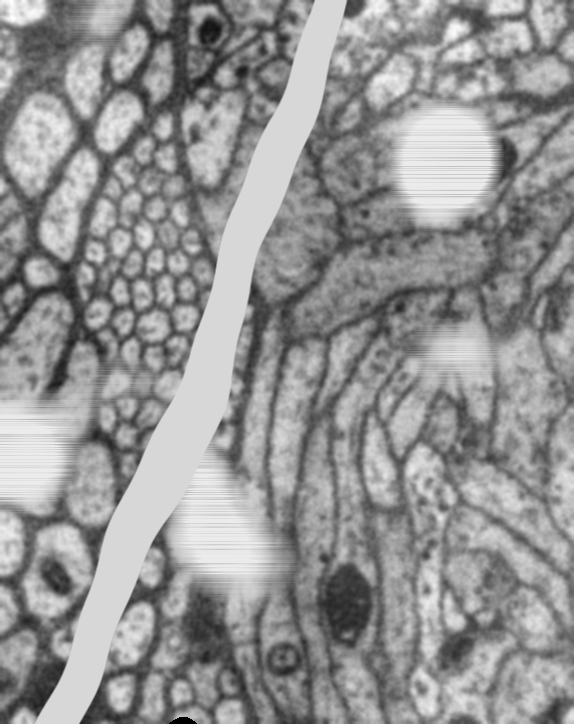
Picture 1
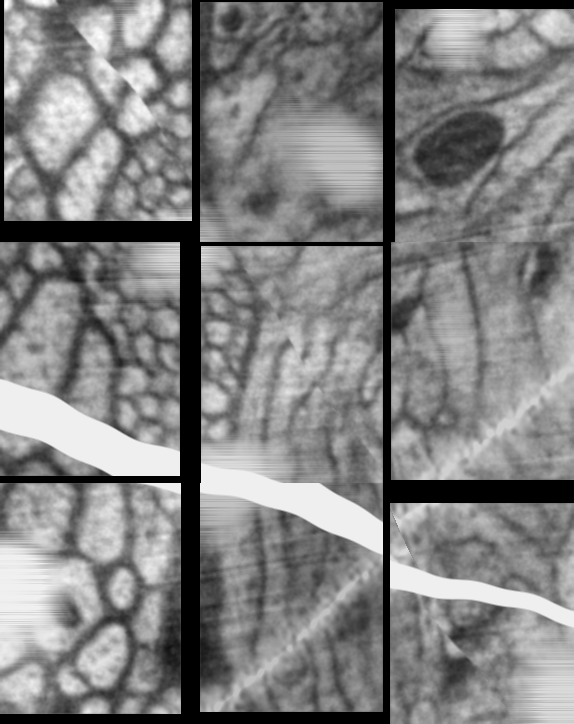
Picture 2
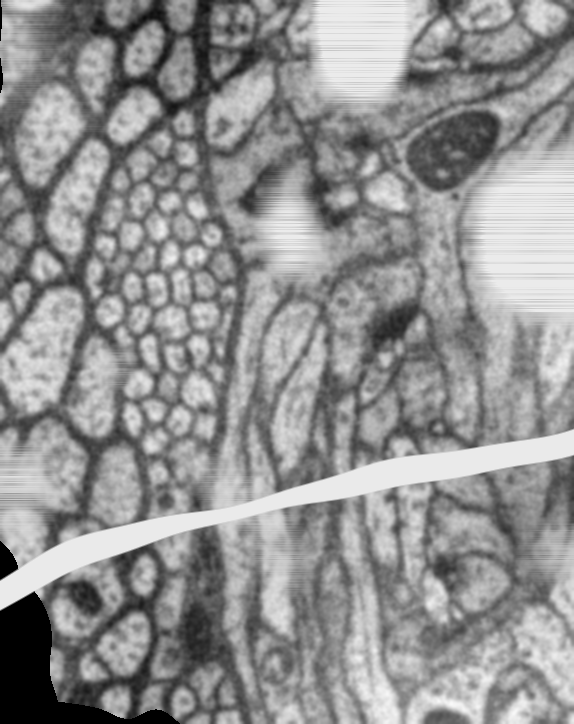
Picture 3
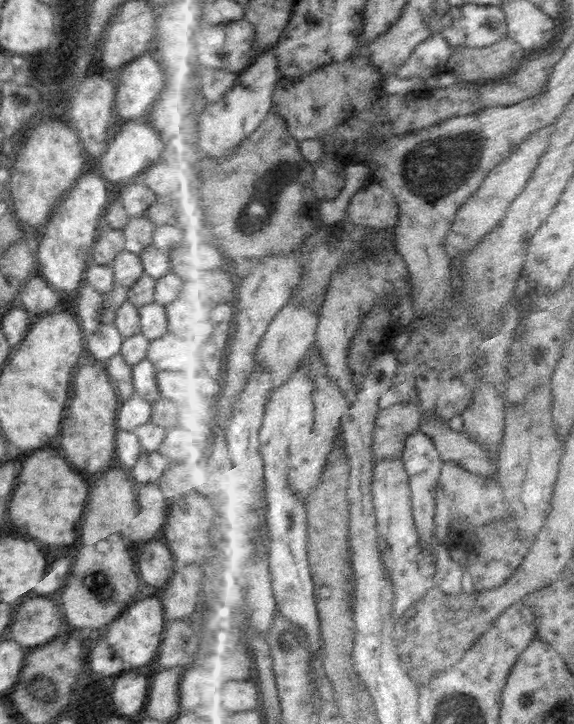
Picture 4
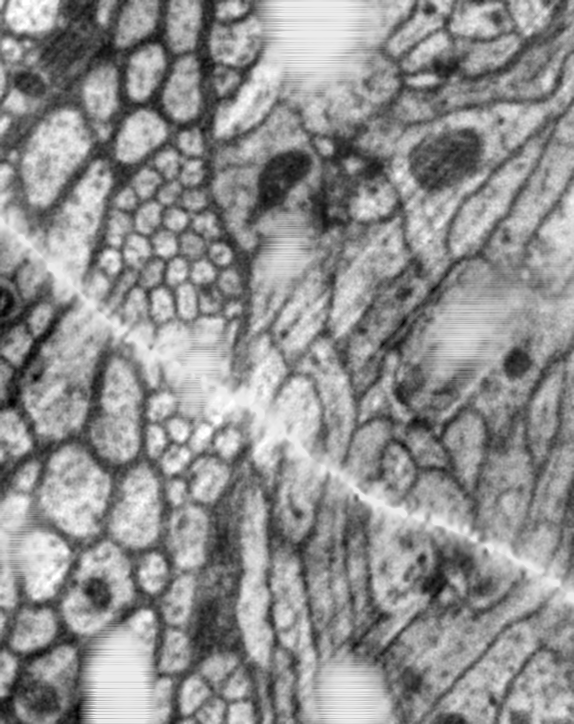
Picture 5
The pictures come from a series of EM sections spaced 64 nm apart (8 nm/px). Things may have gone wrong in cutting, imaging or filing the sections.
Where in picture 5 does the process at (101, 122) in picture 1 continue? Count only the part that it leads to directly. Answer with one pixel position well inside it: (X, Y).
(141, 134)

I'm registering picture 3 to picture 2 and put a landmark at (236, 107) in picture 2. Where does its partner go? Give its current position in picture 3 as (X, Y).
(232, 112)

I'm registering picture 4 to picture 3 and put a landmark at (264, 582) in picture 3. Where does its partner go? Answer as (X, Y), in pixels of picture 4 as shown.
(275, 558)

